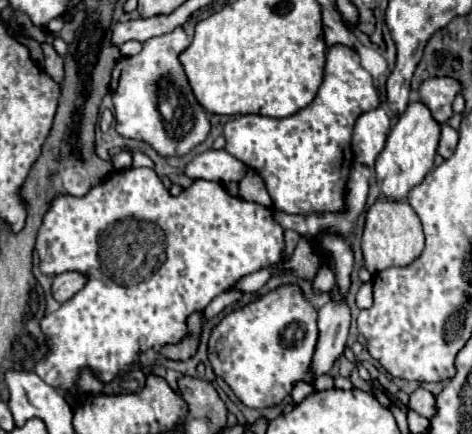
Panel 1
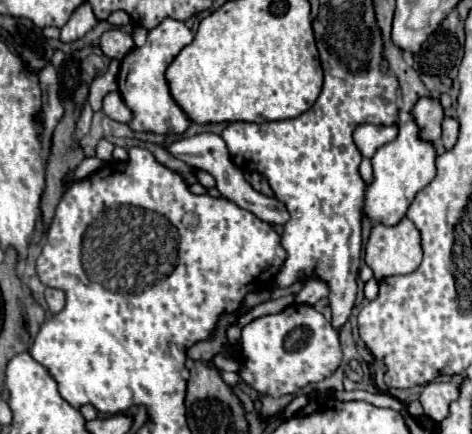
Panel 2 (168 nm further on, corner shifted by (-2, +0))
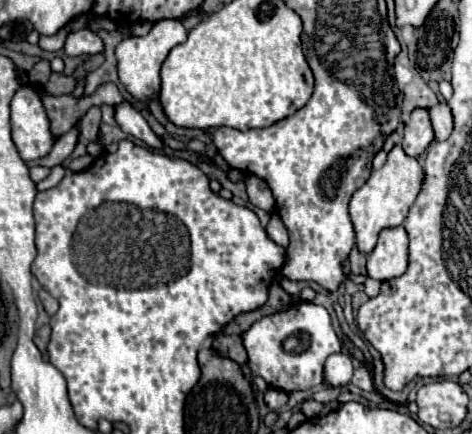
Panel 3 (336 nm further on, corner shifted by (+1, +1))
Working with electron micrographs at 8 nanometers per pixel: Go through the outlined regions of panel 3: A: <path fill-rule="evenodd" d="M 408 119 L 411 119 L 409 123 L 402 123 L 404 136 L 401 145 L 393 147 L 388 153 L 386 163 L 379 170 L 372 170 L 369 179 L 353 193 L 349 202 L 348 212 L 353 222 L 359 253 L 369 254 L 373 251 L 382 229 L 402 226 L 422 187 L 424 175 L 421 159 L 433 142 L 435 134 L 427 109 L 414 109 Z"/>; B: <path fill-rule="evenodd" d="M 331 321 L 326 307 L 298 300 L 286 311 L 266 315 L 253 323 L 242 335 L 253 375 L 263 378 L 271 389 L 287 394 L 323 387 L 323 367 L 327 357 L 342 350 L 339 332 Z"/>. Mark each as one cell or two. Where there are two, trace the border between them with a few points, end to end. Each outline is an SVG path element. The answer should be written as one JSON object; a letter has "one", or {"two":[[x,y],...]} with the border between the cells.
{"A":{"two":[[401,145],[407,154],[420,159]]},"B":"one"}

